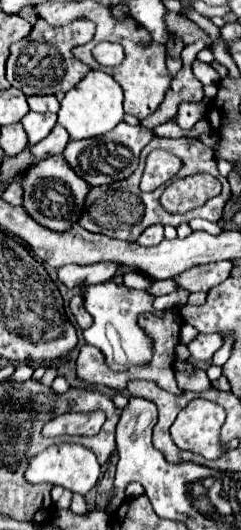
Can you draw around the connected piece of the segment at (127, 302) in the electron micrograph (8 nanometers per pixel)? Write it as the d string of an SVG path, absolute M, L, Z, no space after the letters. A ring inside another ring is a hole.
M103 282L93 286L83 286L83 308L91 314L93 324L91 328L83 330L83 338L87 344L97 346L111 370L125 370L133 364L145 364L151 360L153 342L149 336L137 326L137 316L143 312L151 312L153 296L143 290L129 290L123 284Z

